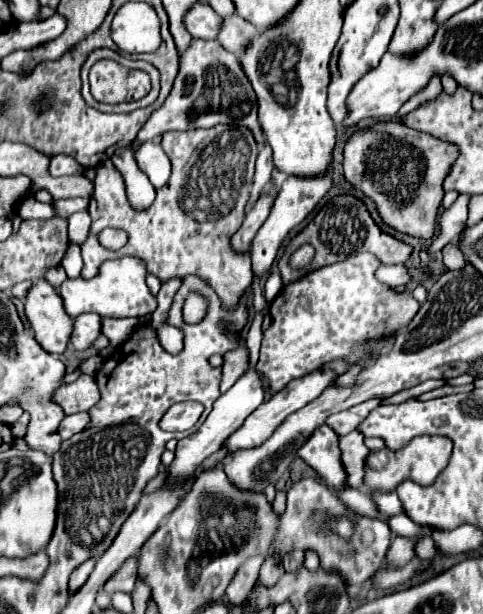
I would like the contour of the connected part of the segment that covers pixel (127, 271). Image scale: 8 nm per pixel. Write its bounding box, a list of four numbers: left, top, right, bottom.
[60,258,156,318]

